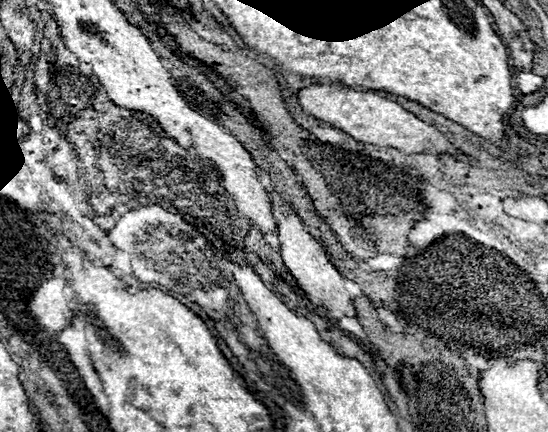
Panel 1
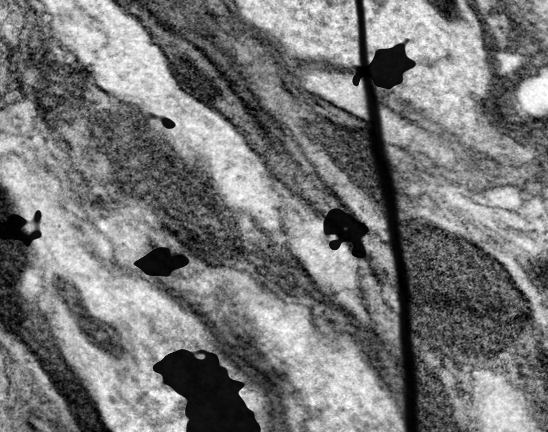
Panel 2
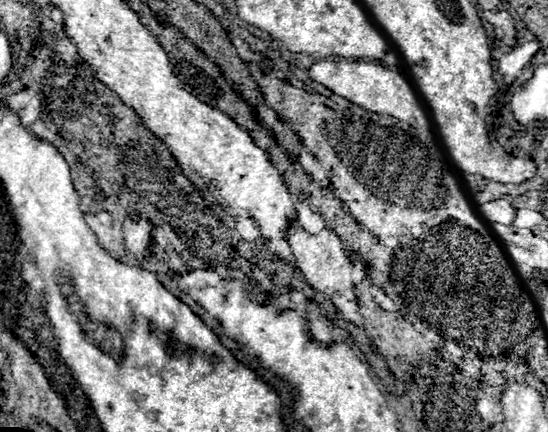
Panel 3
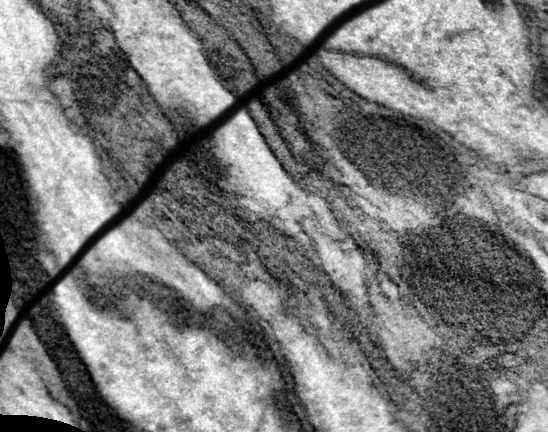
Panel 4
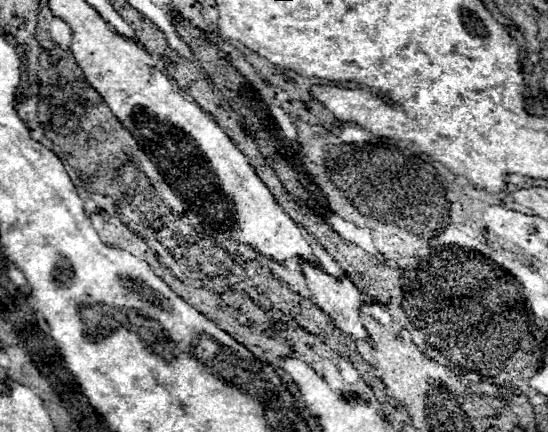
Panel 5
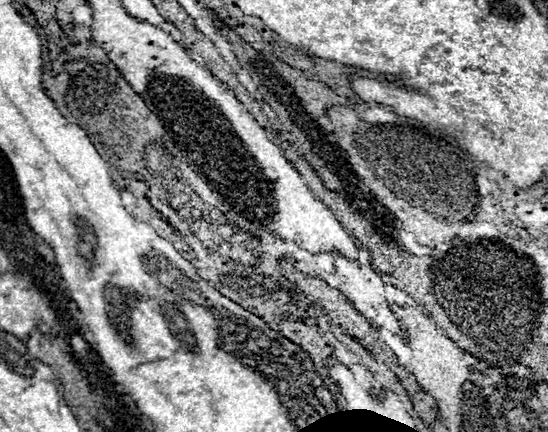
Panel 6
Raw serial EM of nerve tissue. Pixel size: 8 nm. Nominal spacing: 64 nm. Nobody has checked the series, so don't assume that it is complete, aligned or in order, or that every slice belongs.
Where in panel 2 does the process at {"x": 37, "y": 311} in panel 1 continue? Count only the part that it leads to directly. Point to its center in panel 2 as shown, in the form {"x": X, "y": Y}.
{"x": 33, "y": 283}

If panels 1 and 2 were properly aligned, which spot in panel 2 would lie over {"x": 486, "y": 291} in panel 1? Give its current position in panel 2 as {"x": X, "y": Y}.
{"x": 452, "y": 275}

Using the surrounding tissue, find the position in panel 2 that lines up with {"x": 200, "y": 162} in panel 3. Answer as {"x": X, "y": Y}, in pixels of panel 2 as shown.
{"x": 196, "y": 161}

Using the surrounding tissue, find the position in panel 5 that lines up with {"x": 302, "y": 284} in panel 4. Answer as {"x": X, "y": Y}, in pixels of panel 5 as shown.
{"x": 288, "y": 308}

